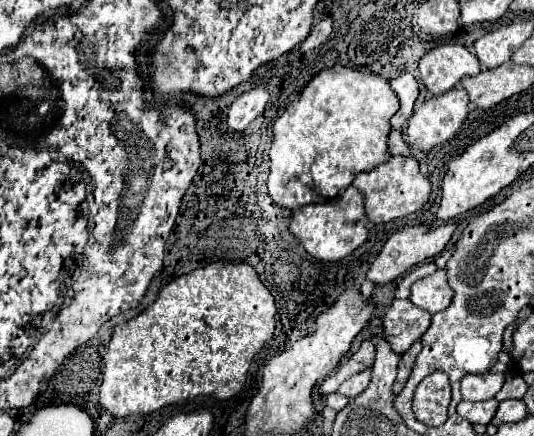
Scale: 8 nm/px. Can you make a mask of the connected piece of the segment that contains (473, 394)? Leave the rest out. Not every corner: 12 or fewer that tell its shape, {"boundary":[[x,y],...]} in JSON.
{"boundary":[[504,373],[466,375],[462,397],[486,401],[504,385]]}

